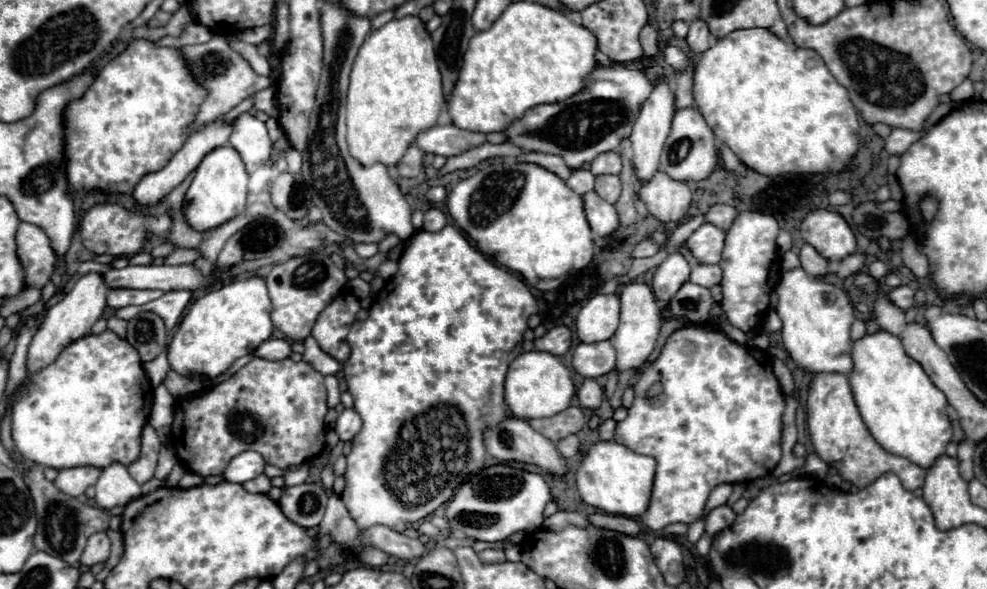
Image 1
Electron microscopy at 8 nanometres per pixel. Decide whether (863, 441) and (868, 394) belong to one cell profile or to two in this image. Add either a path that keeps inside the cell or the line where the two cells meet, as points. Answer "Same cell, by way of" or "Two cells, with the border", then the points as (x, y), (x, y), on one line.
Two cells, with the border (848, 375), (861, 418), (867, 425), (871, 436), (877, 441), (877, 444), (885, 452), (895, 454), (895, 456), (902, 456), (926, 471)

